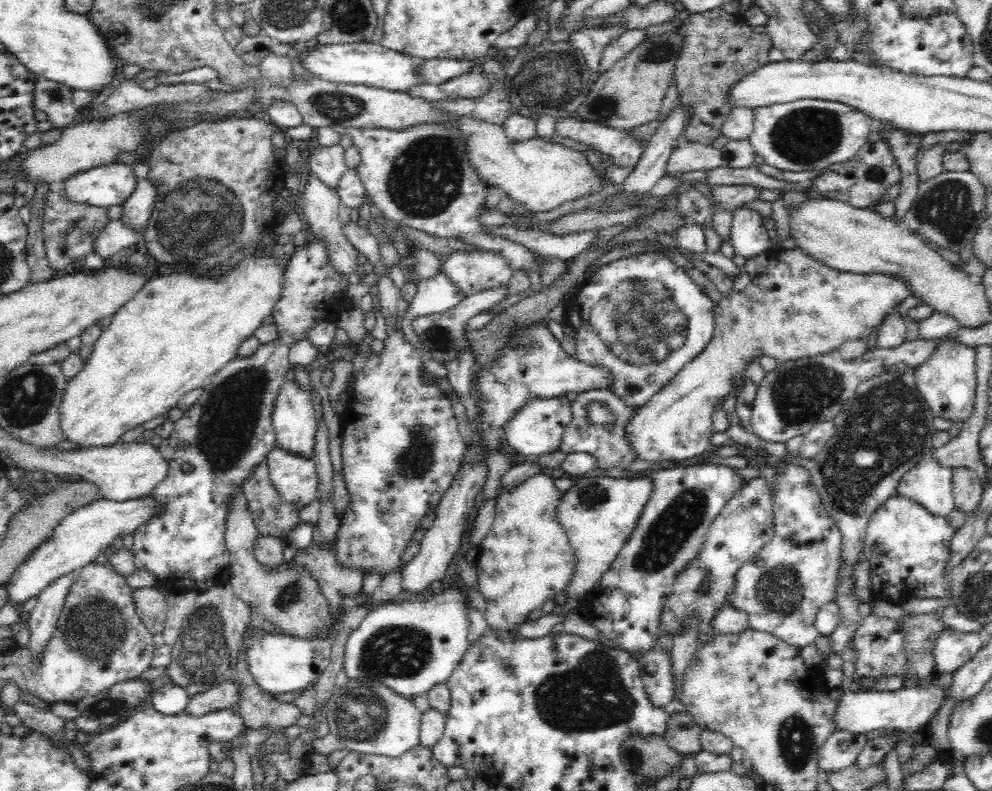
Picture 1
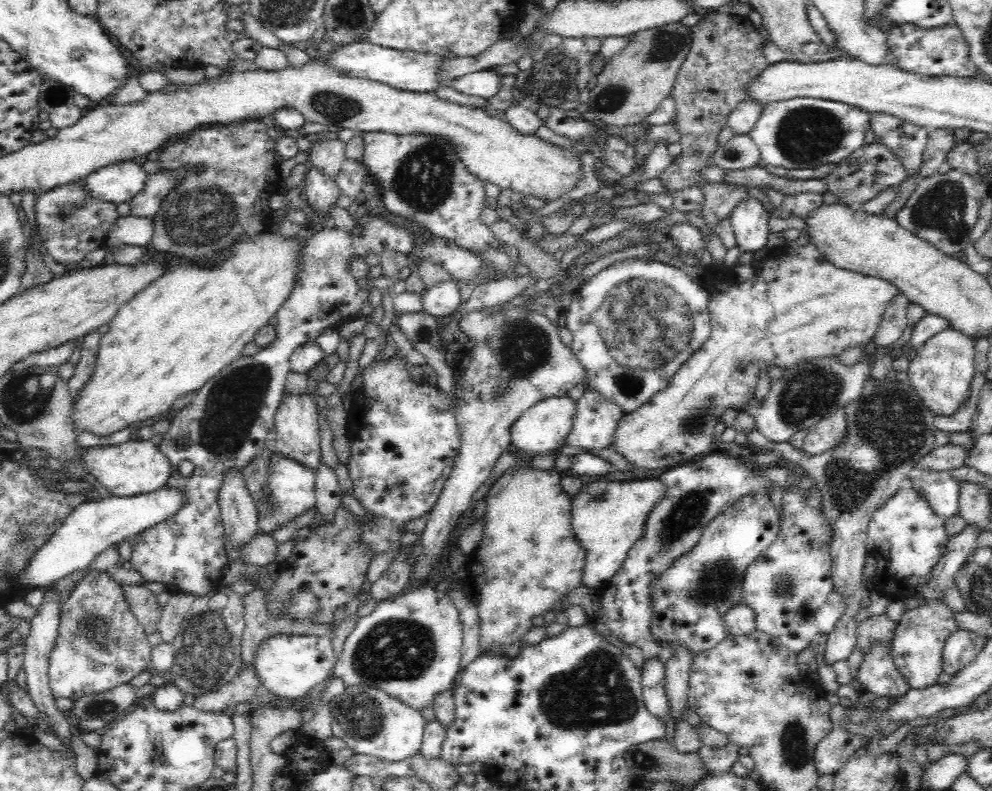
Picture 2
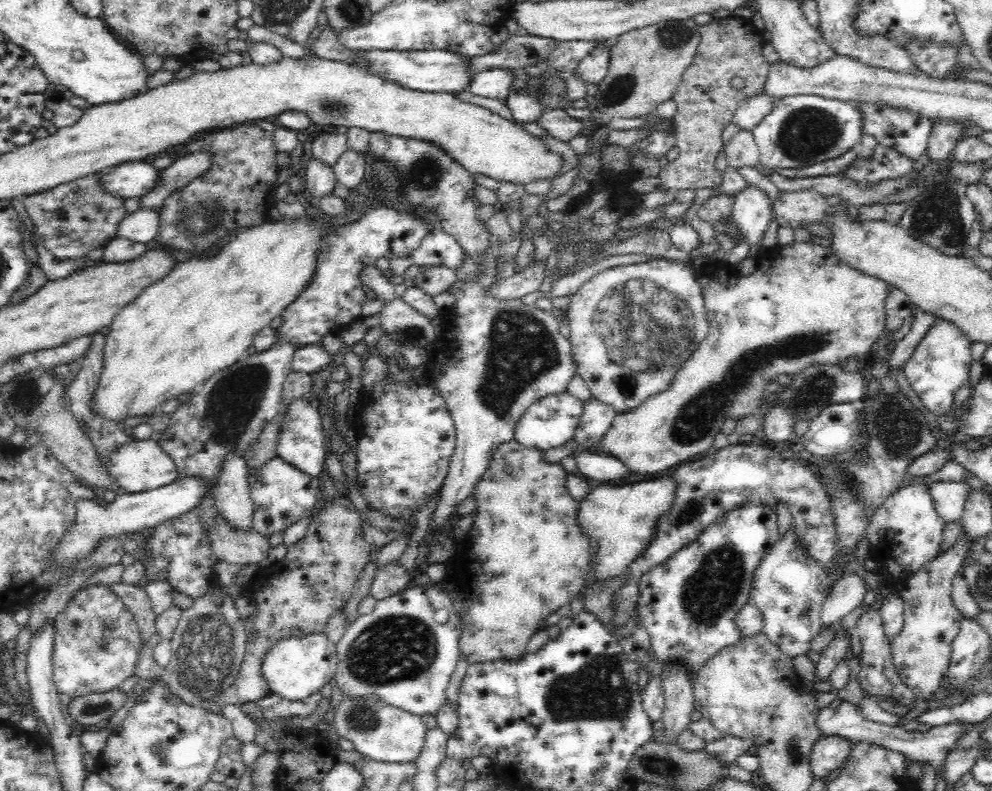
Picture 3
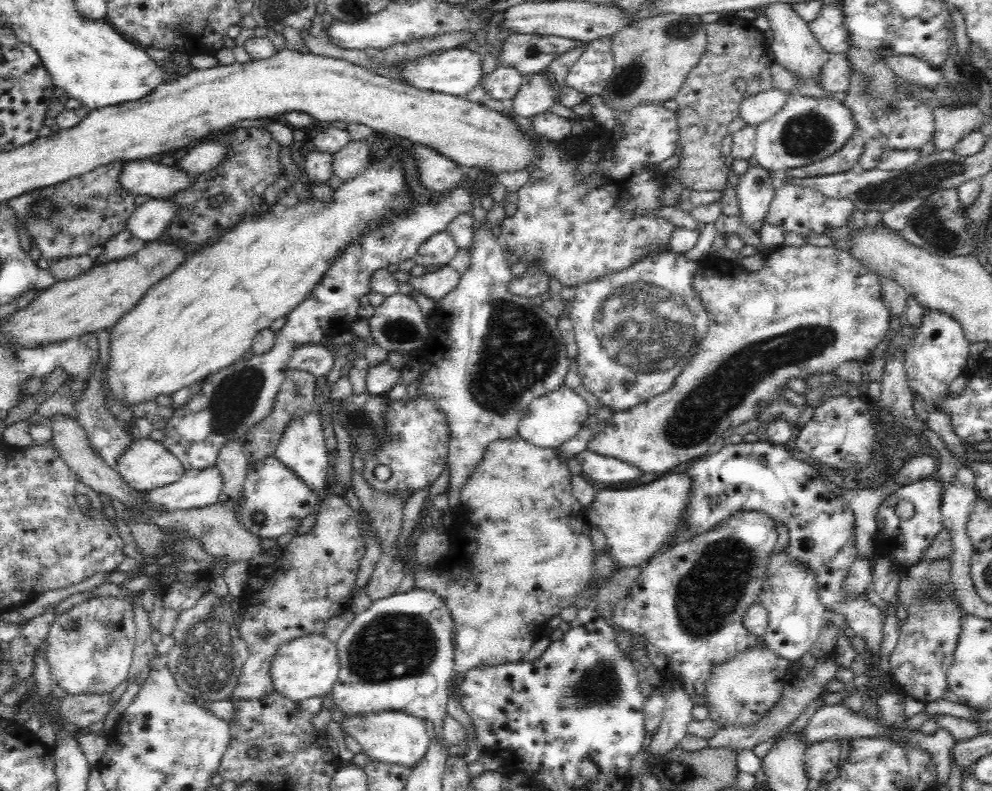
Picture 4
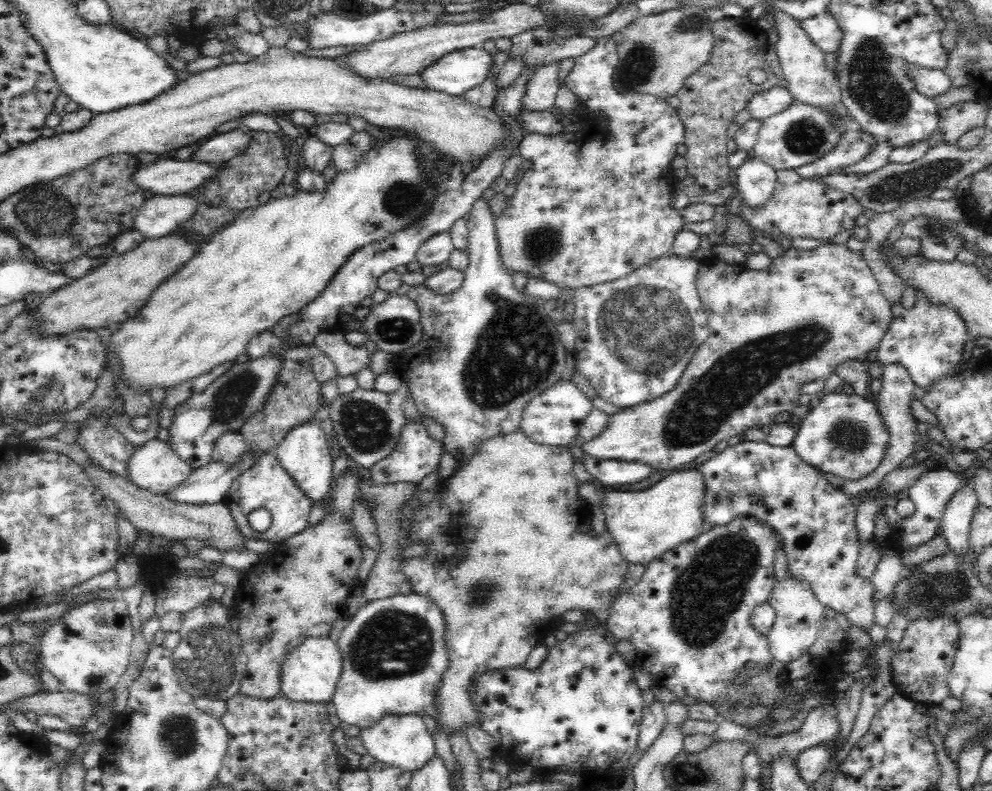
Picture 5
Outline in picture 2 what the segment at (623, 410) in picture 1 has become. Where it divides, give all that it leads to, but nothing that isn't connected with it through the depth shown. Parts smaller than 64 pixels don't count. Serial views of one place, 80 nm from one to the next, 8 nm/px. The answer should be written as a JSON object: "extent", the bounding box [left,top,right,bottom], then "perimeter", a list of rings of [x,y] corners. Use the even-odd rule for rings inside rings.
{"extent":[565,388,626,452],"perimeter":[[[586,388],[581,398],[576,400],[576,413],[573,426],[565,439],[568,446],[574,446],[574,448],[580,448],[588,452],[613,447],[615,428],[618,426],[619,420],[626,416],[626,412],[611,400],[607,400],[605,396]]]}

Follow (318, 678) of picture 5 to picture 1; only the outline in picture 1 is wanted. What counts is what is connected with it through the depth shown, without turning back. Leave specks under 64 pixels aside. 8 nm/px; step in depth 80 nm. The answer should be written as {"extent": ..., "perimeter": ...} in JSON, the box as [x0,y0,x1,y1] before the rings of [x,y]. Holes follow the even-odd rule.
{"extent":[240,624,332,696],"perimeter":[[[250,624],[247,625],[242,636],[240,646],[242,652],[245,652],[248,671],[258,687],[272,696],[303,690],[322,676],[322,672],[331,662],[332,641],[330,640],[308,640],[280,633],[266,633],[262,629],[250,627]]]}

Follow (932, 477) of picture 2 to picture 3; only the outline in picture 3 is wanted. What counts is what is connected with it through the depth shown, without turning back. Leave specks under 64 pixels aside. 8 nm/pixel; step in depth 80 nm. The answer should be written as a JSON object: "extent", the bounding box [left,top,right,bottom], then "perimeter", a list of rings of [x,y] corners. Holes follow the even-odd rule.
{"extent":[928,481,969,522],"perimeter":[[[935,481],[928,483],[930,496],[938,516],[945,522],[959,522],[969,494],[966,482]]]}

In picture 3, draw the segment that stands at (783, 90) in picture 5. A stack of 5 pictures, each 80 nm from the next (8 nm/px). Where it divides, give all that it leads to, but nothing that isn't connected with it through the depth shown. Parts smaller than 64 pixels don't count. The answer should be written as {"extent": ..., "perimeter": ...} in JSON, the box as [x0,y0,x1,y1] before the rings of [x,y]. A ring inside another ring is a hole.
{"extent":[732,93,775,131],"perimeter":[[[766,93],[746,97],[736,108],[732,123],[738,125],[740,131],[751,131],[772,110],[775,99]]]}

